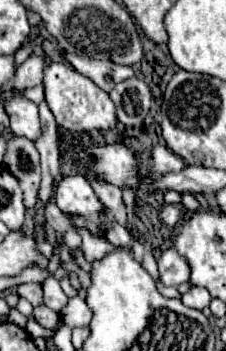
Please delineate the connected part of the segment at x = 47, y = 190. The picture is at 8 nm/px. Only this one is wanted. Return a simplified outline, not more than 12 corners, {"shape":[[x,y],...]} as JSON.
{"shape":[[46,102],[40,106],[42,164],[40,200],[54,196],[60,178],[58,124]]}

